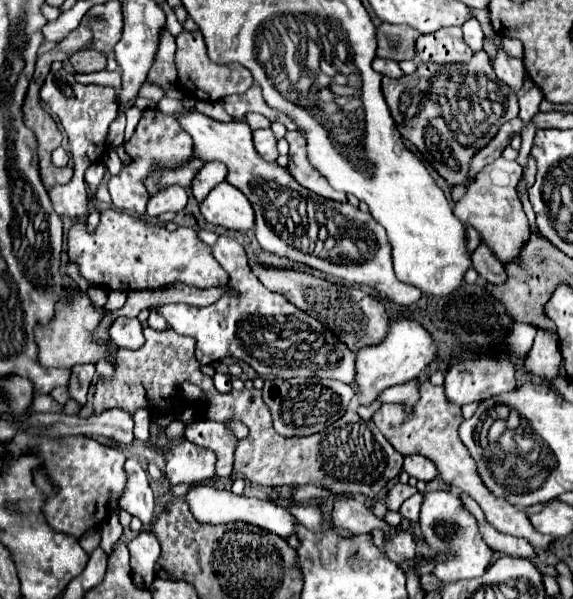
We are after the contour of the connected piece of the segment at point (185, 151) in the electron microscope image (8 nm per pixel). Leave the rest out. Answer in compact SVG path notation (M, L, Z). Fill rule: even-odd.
M148 108L142 112L142 118L136 126L136 132L134 132L132 140L124 144L124 150L130 156L130 164L122 166L120 174L110 176L110 182L108 182L110 196L112 196L112 202L116 208L145 214L150 195L144 188L144 180L148 178L150 170L152 172L154 170L174 170L174 168L180 168L180 164L188 164L188 160L194 154L194 142L178 126L178 122L172 116L166 116L156 108Z

